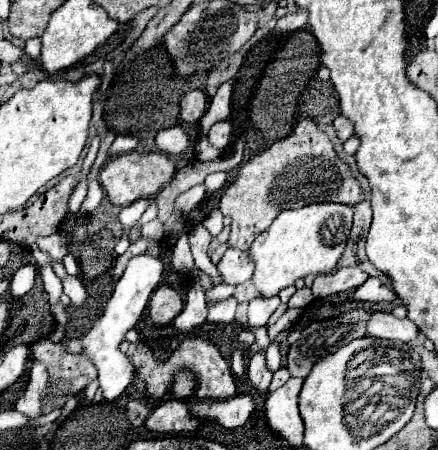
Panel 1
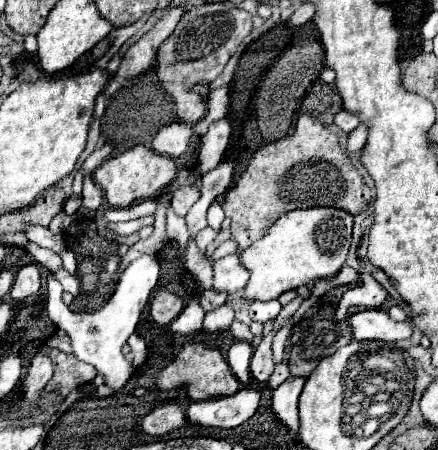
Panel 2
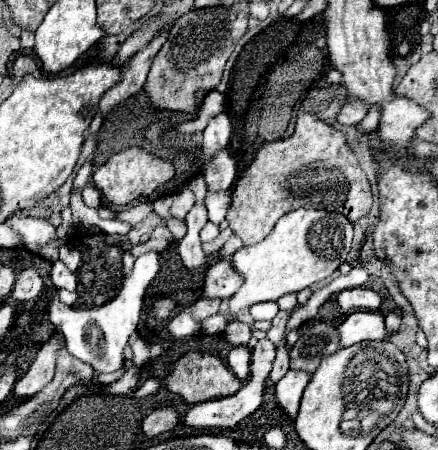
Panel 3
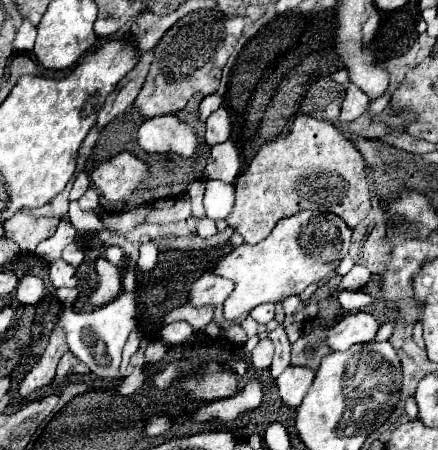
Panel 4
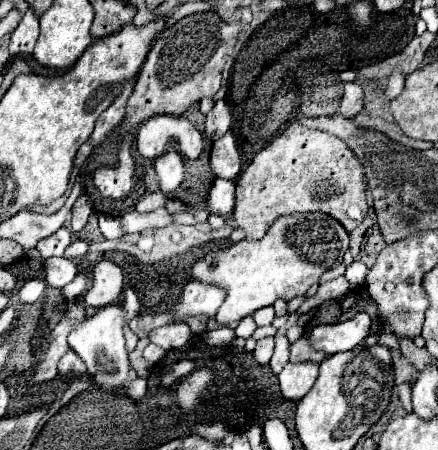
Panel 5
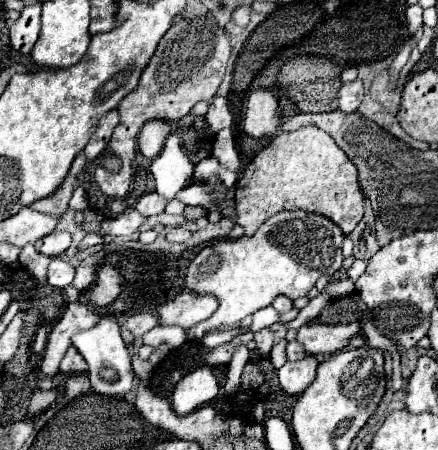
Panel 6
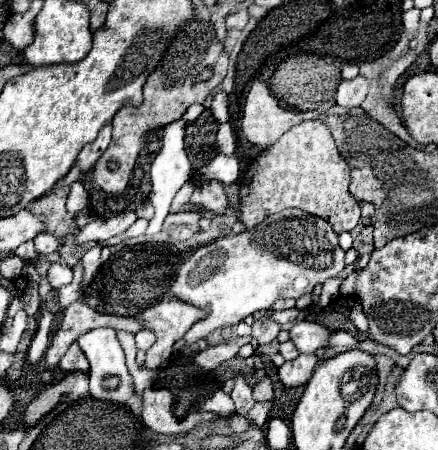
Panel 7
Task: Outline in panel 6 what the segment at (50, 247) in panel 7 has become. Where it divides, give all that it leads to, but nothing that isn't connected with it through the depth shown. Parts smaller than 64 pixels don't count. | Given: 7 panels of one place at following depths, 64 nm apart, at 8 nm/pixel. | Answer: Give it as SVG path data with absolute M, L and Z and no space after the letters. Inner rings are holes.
M56 230L56 232L52 232L52 234L44 236L44 238L40 238L34 246L36 246L36 250L42 252L44 256L60 256L60 254L64 254L64 252L70 248L70 242L72 242L70 232L60 232L60 230Z

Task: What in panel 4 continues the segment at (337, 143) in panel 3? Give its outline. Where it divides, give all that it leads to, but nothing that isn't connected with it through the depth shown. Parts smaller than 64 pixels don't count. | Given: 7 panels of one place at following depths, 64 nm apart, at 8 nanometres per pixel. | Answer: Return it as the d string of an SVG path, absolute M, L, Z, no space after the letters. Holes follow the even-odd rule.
M308 114L294 120L288 136L266 142L234 186L236 202L226 222L234 232L242 234L246 244L258 244L280 218L300 210L332 212L354 228L372 208L362 154L338 128Z

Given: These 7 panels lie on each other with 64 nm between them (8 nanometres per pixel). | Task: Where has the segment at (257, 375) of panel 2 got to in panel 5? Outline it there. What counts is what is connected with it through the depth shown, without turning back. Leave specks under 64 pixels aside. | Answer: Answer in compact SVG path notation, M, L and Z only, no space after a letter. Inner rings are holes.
M262 338L262 340L258 340L256 350L252 354L254 354L254 360L264 366L270 362L272 352L274 352L274 338Z

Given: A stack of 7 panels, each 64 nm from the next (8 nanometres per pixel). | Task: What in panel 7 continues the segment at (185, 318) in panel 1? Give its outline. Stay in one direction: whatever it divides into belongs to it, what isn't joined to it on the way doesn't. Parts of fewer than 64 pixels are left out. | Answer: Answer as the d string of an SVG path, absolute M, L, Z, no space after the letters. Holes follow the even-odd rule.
M142 330L136 334L136 346L142 350L148 350L154 344L154 340L156 340L156 336L152 330Z

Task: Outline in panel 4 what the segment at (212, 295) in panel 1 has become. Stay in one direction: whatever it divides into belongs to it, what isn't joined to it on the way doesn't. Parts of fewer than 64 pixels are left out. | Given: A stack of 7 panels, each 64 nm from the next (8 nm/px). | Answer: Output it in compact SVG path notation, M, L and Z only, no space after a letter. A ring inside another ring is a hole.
M184 304L180 308L174 308L172 312L168 312L162 322L176 322L176 320L188 320L196 332L202 332L204 326L212 320L212 312L214 306L192 306L192 304Z

